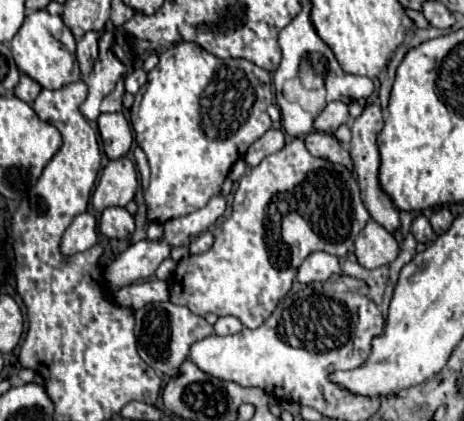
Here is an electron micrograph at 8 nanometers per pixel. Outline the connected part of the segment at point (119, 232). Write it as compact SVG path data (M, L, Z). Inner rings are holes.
M108 207L102 211L98 231L108 239L128 239L134 233L134 217L124 207Z

